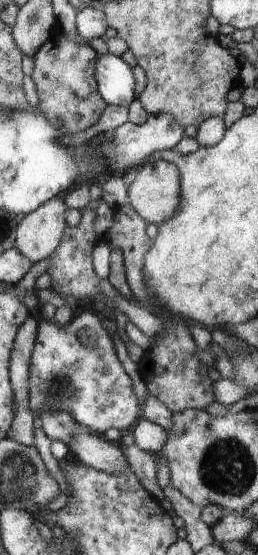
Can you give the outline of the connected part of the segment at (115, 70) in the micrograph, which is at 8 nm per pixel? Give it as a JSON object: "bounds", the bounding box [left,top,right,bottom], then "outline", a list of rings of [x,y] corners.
{"bounds":[95,53,136,106],"outline":[[[111,53],[98,54],[95,79],[100,96],[108,105],[128,106],[136,98],[133,70],[119,56]]]}

